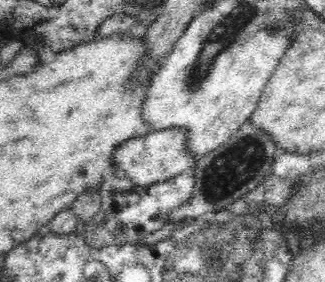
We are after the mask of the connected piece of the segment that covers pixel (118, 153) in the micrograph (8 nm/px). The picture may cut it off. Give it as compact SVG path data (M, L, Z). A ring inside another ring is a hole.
M185 128L150 131L118 145L112 153L112 160L114 165L125 173L125 177L129 177L135 185L146 187L193 171L197 161L194 155L188 152L187 138L188 131Z

